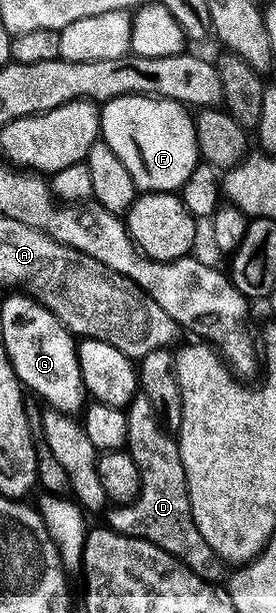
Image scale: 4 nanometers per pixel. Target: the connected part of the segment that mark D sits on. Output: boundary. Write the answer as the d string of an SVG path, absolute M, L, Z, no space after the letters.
M137 395L136 401L126 411L130 422L126 451L130 458L134 458L134 466L138 466L140 493L133 504L113 507L107 513L107 527L123 536L145 540L166 550L166 554L178 558L178 562L198 574L198 578L219 585L225 579L226 565L221 556L214 554L214 546L202 538L198 522L194 522L190 486L186 478L186 466L182 466L179 439L160 423L160 415L154 406L150 406L150 398Z

